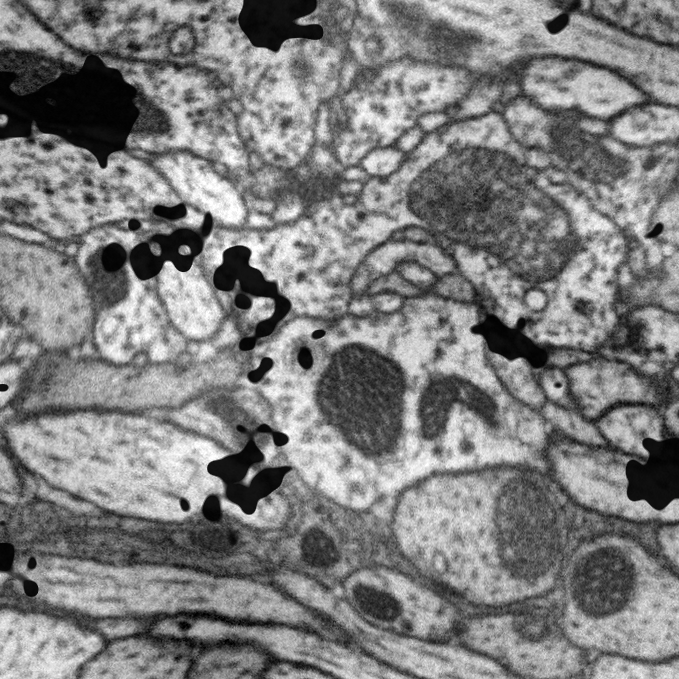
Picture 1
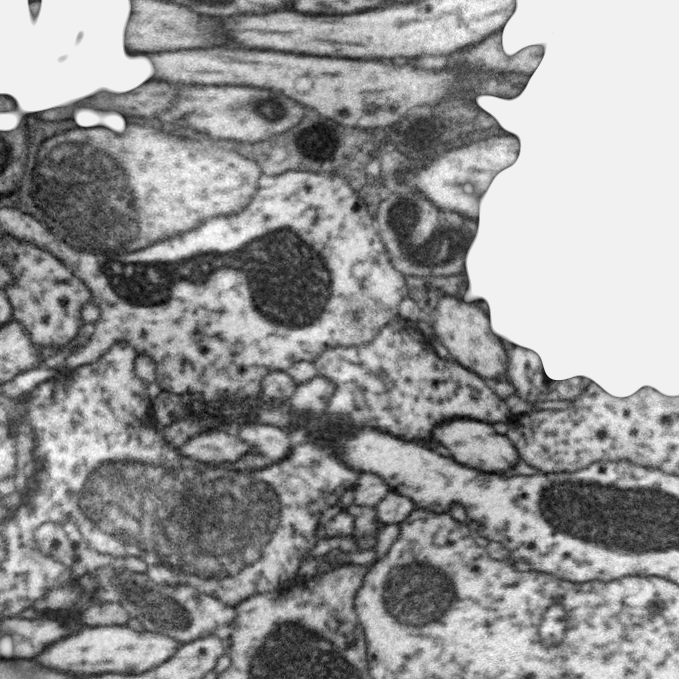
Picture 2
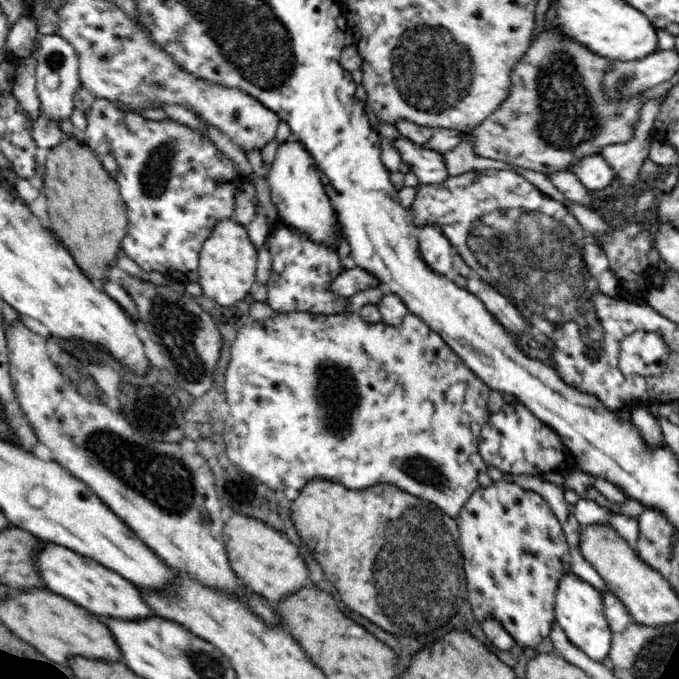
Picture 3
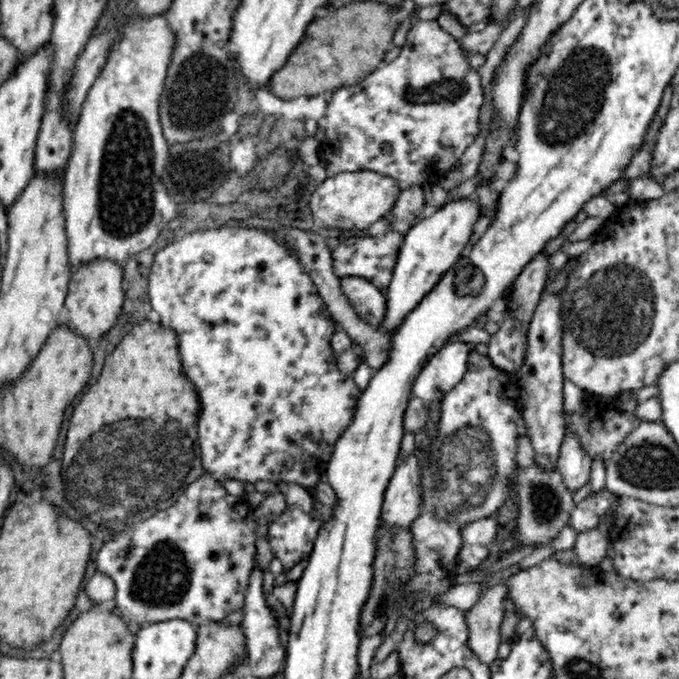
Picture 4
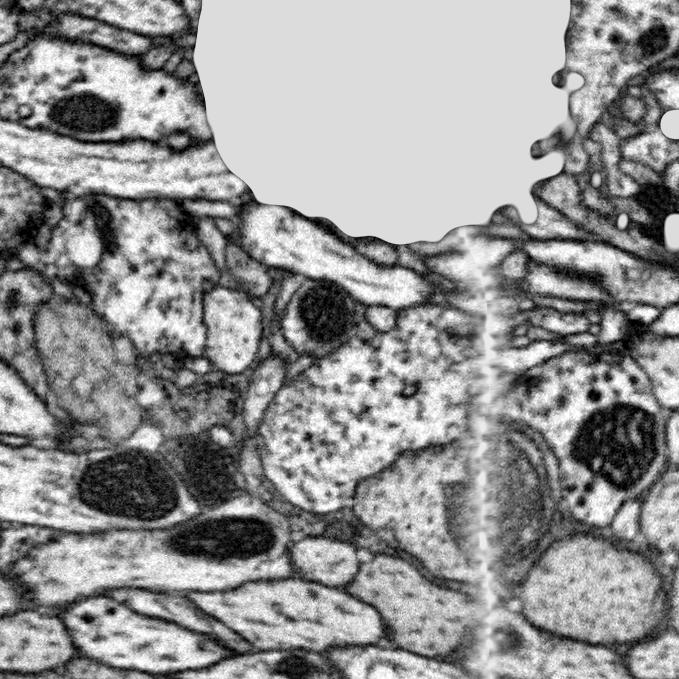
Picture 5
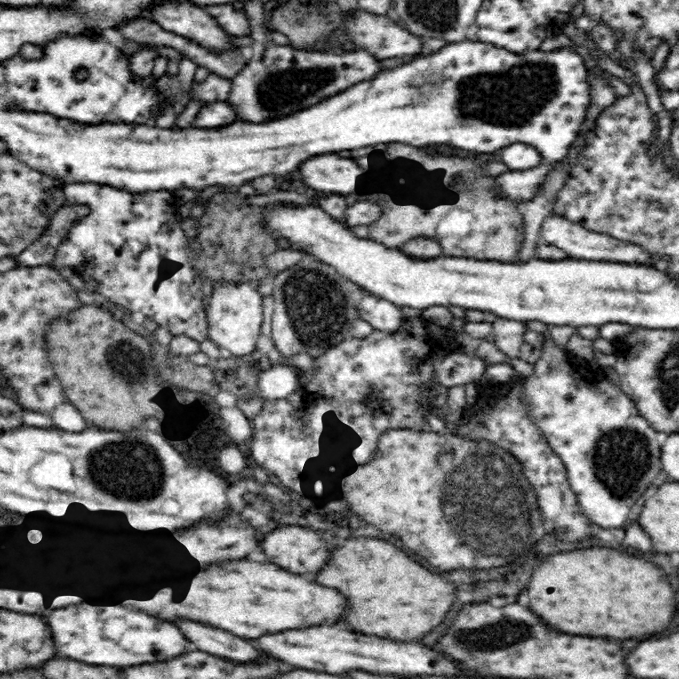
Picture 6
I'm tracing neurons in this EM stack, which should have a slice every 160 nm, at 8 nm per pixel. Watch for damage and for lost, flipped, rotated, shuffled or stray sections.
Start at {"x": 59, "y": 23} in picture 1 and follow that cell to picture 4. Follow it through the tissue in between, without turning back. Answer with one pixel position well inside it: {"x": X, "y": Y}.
{"x": 628, "y": 309}

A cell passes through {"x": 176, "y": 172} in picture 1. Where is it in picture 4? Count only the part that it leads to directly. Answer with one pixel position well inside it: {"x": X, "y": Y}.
{"x": 433, "y": 245}

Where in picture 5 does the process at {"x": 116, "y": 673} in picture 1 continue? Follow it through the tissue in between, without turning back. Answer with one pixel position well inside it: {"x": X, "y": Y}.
{"x": 28, "y": 642}

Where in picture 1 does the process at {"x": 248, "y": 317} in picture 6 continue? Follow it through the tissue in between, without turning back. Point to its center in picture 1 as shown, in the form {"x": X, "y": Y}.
{"x": 183, "y": 286}

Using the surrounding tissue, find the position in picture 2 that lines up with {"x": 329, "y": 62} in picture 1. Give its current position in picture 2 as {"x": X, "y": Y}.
{"x": 387, "y": 601}

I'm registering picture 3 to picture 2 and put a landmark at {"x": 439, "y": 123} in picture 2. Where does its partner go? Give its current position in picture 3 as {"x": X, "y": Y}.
{"x": 122, "y": 429}

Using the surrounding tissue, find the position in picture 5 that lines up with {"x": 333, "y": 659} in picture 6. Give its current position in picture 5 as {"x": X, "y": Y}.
{"x": 340, "y": 663}

